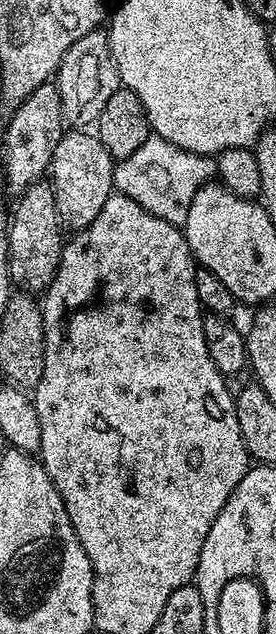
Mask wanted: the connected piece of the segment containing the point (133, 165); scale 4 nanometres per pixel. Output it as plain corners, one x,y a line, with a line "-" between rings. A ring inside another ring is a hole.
150,135
134,155
117,160
112,170
115,192
125,193
134,203
146,207
150,215
181,227
190,215
190,202
196,192
215,177
215,156
191,153
155,135

